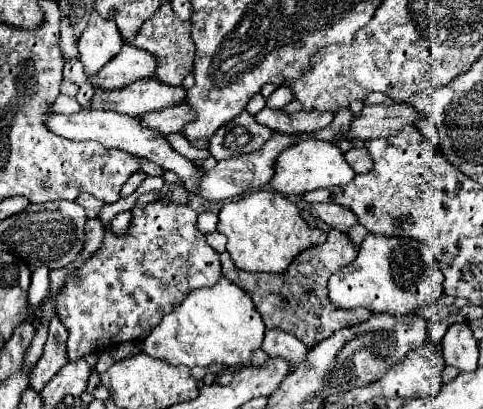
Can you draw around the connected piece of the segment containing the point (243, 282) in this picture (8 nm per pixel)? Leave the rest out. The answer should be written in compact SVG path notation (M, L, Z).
M331 229L327 233L327 241L323 245L303 251L293 261L293 265L289 267L287 273L241 271L235 267L235 263L229 259L227 253L221 253L221 265L223 265L223 275L231 283L235 283L237 287L247 291L255 309L261 313L261 319L267 329L279 327L279 329L295 335L307 347L313 347L319 341L333 335L335 331L339 331L343 327L351 327L353 323L367 321L367 317L369 317L369 311L365 311L363 307L357 307L357 309L333 307L333 303L329 301L329 295L327 295L329 277L335 271L339 271L341 267L353 263L355 257L357 257L357 247L353 247L349 237L337 229Z

